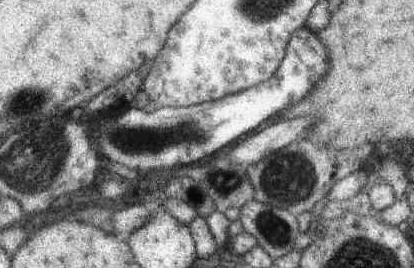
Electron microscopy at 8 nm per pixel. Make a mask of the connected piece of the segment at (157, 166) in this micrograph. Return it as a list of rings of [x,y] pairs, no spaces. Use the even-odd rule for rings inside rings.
[[[306,27],[290,33],[284,57],[276,71],[257,85],[226,95],[215,101],[204,101],[182,108],[155,106],[149,109],[128,108],[113,118],[110,126],[98,127],[98,148],[102,156],[115,165],[124,165],[138,174],[150,170],[168,171],[207,158],[218,149],[252,131],[261,122],[282,111],[288,103],[300,101],[310,87],[328,71],[324,43]]]

